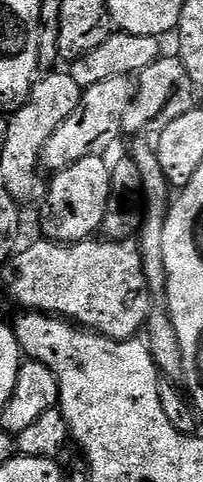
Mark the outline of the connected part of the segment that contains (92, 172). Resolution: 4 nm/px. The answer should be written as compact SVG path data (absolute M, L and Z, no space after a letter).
M102 156L80 158L80 162L49 177L50 189L46 192L46 205L42 208L41 235L45 239L74 244L77 240L91 239L101 229L110 193L111 165L104 161Z

